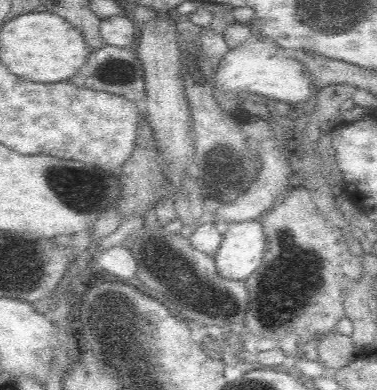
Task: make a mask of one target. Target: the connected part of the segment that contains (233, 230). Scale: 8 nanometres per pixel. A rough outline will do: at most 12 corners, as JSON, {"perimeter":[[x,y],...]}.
{"perimeter":[[259,221],[231,223],[221,235],[199,225],[189,237],[201,253],[217,253],[225,279],[243,281],[261,265]]}

